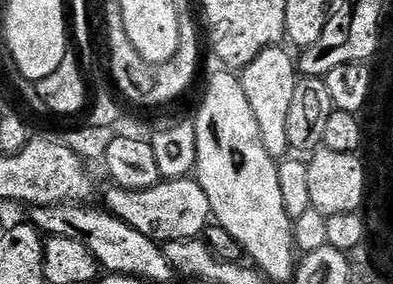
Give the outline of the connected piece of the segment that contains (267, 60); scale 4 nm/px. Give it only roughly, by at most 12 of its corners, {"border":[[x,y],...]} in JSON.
{"border":[[262,50],[241,70],[269,156],[291,150],[301,77],[292,51]]}

